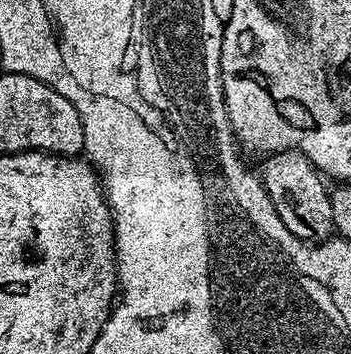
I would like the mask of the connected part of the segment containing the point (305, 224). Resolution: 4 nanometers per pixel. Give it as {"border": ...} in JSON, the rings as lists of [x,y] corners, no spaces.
{"border":[[[285,150],[281,154],[270,154],[259,169],[261,185],[264,186],[279,220],[287,224],[287,232],[297,238],[312,240],[314,243],[328,242],[334,233],[330,187],[326,179],[313,167],[311,160],[298,150]]]}

